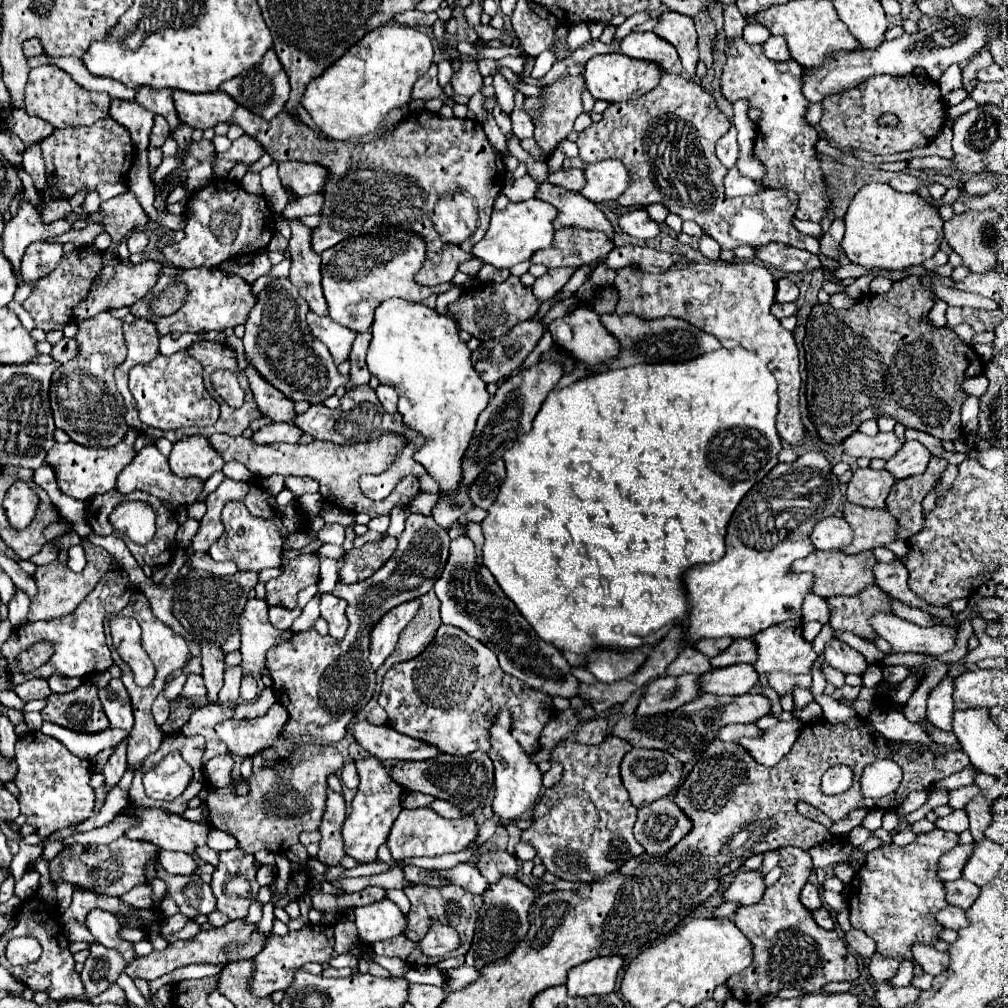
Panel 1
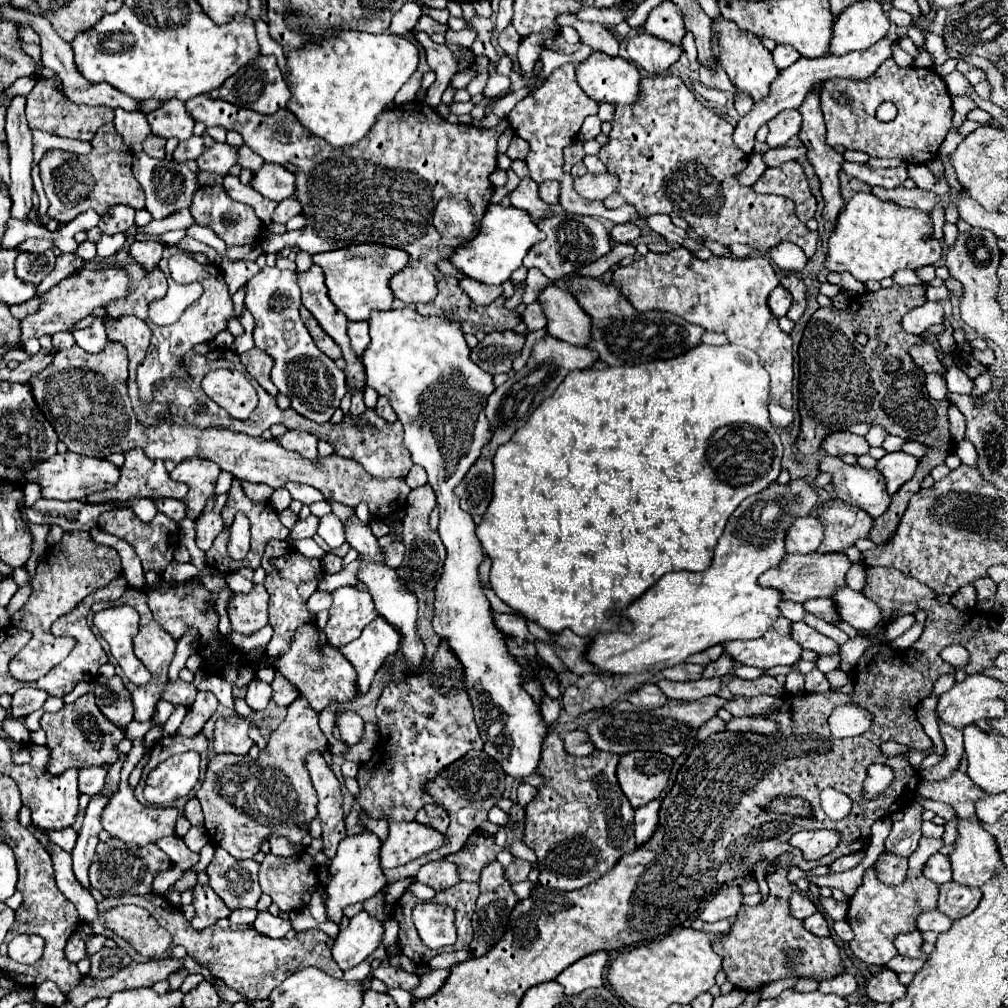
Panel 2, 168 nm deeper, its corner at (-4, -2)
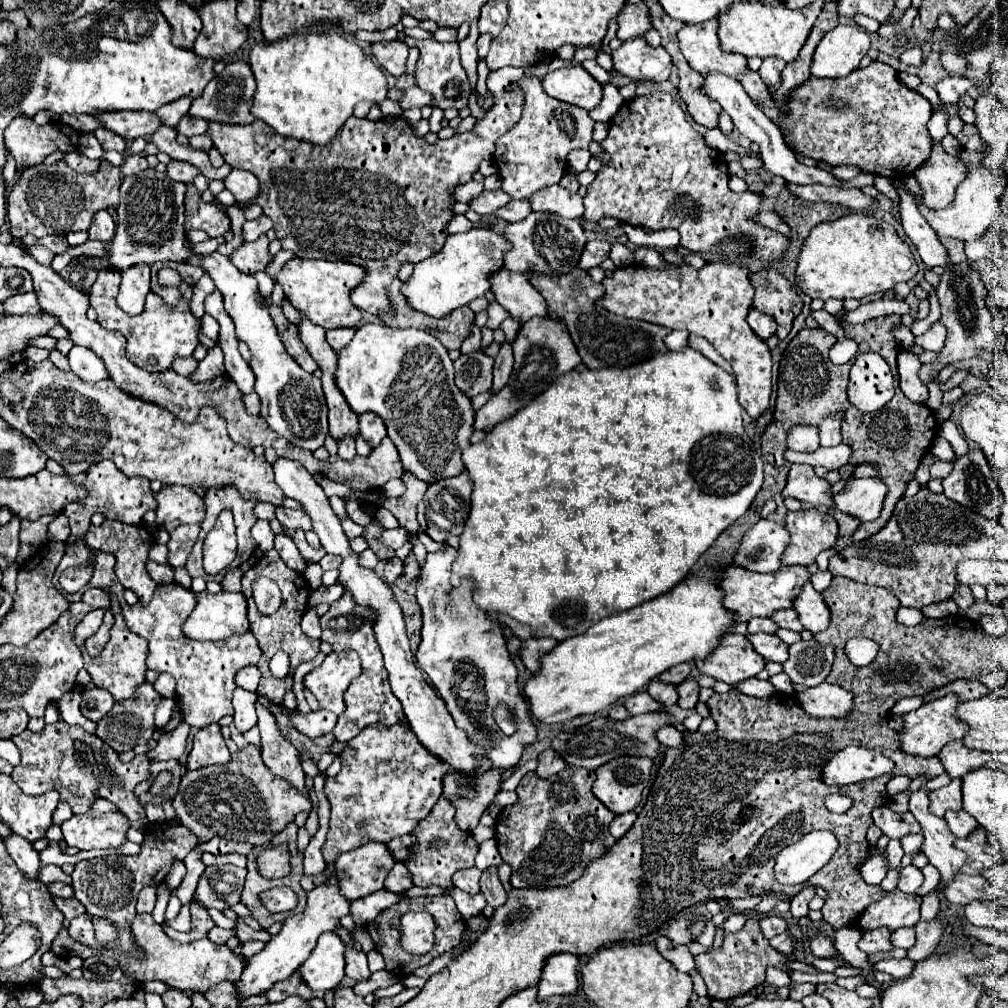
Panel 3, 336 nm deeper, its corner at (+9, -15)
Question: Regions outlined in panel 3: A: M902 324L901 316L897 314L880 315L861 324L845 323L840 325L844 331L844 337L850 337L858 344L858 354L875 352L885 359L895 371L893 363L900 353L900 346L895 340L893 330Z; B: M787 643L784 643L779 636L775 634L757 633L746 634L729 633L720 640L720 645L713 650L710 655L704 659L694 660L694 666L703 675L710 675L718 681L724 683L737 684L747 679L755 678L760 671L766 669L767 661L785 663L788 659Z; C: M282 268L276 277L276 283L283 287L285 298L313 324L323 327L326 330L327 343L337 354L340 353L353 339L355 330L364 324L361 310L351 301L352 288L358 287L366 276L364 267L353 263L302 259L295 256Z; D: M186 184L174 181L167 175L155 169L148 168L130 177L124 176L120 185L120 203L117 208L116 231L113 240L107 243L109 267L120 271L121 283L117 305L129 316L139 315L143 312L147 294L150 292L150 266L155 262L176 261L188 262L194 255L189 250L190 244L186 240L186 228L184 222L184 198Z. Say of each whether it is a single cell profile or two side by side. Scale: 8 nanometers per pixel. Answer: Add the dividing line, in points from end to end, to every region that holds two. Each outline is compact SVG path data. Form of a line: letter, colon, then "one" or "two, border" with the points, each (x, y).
A: one
B: two, border (747, 634), (746, 636), (751, 645), (767, 660)
C: two, border (354, 330), (351, 327), (340, 327), (326, 332)
D: two, border (149, 266), (139, 262), (120, 272)

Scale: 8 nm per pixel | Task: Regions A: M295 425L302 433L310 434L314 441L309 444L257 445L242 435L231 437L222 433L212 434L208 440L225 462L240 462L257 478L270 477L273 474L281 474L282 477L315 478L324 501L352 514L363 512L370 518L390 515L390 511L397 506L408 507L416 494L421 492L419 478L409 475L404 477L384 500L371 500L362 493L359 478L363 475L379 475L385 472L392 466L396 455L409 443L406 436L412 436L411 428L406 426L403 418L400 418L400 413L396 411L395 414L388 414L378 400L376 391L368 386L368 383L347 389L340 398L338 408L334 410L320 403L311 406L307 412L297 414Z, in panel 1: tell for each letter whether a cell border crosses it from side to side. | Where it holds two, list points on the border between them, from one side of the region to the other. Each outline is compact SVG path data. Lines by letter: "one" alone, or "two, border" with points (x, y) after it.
A: two, border (405, 436), (399, 432), (386, 430), (367, 441), (333, 443), (314, 439)

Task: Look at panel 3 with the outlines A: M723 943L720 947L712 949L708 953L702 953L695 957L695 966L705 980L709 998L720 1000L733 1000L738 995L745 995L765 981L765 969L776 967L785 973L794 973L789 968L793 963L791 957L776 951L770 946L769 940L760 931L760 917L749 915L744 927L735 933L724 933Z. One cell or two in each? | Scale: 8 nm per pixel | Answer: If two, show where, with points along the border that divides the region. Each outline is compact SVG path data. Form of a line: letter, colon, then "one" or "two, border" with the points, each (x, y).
A: one

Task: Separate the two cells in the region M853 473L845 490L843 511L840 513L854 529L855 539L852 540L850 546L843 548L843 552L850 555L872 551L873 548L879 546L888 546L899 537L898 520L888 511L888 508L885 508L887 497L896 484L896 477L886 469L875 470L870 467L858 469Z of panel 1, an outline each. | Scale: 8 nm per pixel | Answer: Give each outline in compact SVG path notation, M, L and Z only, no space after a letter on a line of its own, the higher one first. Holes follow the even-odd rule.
M858 469L853 472L845 490L845 500L865 508L885 508L896 477L886 469Z
M844 500L840 514L852 525L855 536L852 544L843 548L845 554L872 551L898 540L899 523L888 508L865 508Z

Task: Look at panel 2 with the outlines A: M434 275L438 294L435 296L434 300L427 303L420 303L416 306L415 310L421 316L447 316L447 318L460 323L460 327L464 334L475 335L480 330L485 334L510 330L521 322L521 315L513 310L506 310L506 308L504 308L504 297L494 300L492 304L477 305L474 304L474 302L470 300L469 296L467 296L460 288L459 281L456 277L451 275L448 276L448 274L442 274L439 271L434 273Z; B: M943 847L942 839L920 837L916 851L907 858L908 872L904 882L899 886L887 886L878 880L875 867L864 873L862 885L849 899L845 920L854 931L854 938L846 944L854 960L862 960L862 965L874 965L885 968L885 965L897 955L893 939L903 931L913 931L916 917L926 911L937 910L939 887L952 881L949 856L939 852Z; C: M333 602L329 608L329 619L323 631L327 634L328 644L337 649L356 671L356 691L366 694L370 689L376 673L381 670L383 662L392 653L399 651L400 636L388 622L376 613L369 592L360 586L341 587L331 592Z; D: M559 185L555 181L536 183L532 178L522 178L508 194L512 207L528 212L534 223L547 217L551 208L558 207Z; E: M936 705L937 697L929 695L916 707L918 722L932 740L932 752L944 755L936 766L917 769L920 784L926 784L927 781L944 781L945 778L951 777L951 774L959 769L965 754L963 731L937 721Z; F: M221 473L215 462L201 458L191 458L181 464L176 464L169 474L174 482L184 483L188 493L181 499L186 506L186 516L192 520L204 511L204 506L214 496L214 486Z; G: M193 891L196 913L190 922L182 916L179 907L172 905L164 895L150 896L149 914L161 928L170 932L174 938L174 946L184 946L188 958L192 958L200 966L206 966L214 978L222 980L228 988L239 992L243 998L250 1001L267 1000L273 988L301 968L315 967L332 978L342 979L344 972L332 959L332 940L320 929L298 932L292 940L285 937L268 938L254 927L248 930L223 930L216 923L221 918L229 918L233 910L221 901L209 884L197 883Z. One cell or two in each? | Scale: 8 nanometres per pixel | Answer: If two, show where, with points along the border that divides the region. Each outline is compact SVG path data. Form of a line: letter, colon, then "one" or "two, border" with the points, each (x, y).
A: one
B: two, border (938, 852), (936, 851), (923, 864), (921, 872), (939, 886)
C: two, border (378, 617), (370, 621), (358, 635), (337, 649)
D: two, border (538, 184), (538, 195), (550, 208)
E: two, border (938, 721), (938, 730), (944, 747), (944, 754)
F: one
G: two, border (189, 922), (194, 929), (199, 930), (213, 923), (215, 924)

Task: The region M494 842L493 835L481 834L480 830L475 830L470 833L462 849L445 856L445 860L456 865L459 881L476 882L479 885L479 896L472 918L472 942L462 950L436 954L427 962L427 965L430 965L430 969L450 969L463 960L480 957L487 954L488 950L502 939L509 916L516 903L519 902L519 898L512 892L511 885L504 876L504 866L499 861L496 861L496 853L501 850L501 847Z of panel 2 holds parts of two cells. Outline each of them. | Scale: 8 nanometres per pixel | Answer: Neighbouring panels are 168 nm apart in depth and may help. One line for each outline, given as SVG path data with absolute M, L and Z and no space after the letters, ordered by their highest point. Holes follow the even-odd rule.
M475 830L470 833L462 849L445 856L445 860L456 865L459 881L479 882L481 867L497 860L496 853L501 850L494 842L493 835L481 834L480 830Z
M496 860L485 863L485 866L481 867L480 880L477 884L479 885L479 896L475 904L472 918L472 942L462 950L436 954L436 956L432 957L431 960L427 962L427 965L430 965L430 969L450 969L463 960L480 957L487 954L488 950L502 939L506 931L509 916L514 906L516 906L516 903L519 902L519 898L512 892L511 885L504 876L504 866Z

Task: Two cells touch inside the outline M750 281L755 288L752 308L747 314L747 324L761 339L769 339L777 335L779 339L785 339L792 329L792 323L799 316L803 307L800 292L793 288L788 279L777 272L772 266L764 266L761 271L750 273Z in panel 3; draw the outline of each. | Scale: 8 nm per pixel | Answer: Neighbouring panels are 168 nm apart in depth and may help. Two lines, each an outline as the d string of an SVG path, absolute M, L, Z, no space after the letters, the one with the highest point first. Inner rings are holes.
M772 266L751 272L750 281L755 288L752 308L775 318L776 335L781 340L785 339L804 304L800 292Z
M751 308L746 320L749 328L751 328L759 338L766 340L772 337L772 335L776 335L777 323L772 316Z

